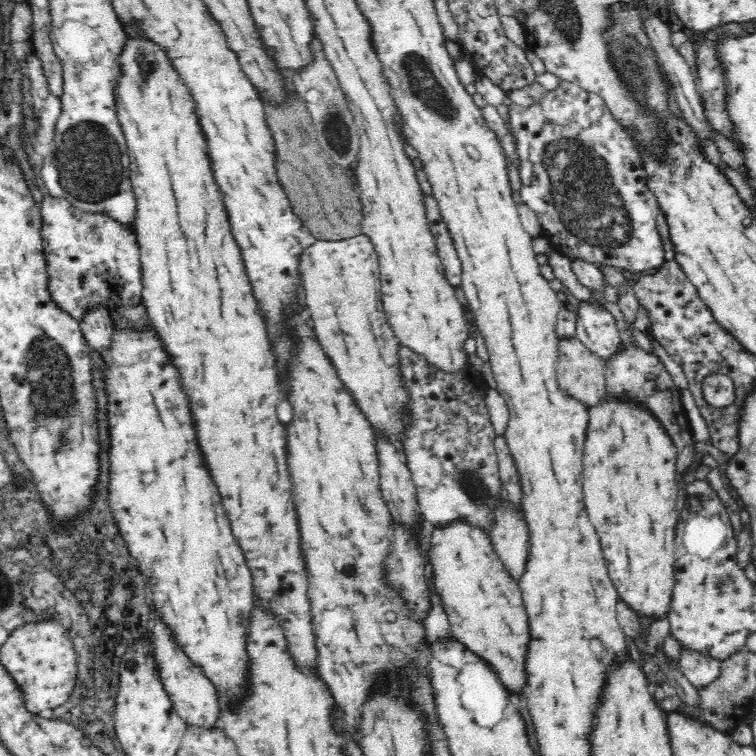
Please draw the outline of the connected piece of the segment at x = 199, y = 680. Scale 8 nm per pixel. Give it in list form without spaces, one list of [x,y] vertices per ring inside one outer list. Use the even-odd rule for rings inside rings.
[[[160,618],[156,620],[156,625],[151,630],[151,634],[156,634],[155,642],[158,645],[156,645],[155,654],[158,654],[160,667],[162,667],[164,686],[166,686],[180,718],[184,719],[184,724],[198,729],[216,729],[218,718],[220,718],[218,714],[220,714],[222,708],[218,686],[212,682],[212,679],[200,665],[194,664],[186,656],[186,653],[176,644],[176,641],[170,637],[168,628],[165,628]]]

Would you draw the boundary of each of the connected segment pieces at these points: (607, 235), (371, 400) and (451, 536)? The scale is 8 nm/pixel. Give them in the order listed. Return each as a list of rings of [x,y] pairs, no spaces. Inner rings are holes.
[[[562,81],[554,90],[548,91],[545,97],[535,105],[521,107],[511,104],[506,110],[508,135],[512,137],[514,143],[514,153],[518,164],[519,175],[521,176],[522,186],[519,193],[522,203],[526,204],[532,212],[536,213],[537,219],[542,227],[542,235],[549,240],[551,250],[570,259],[586,261],[600,268],[608,267],[612,269],[622,268],[628,272],[642,272],[650,274],[658,270],[667,260],[664,257],[663,238],[658,232],[657,220],[661,212],[657,196],[651,191],[647,171],[645,170],[645,160],[643,153],[632,140],[630,133],[624,131],[622,126],[616,121],[611,110],[606,106],[603,98],[592,91],[586,91],[578,85],[568,81]]]
[[[362,234],[356,238],[348,240],[330,242],[317,240],[310,249],[302,256],[302,273],[303,273],[303,288],[304,288],[304,304],[306,305],[307,314],[312,324],[312,330],[315,332],[315,337],[319,342],[319,346],[324,350],[324,353],[329,357],[329,362],[336,369],[336,374],[341,381],[341,385],[347,390],[347,394],[352,398],[357,408],[364,415],[366,421],[372,425],[372,430],[380,440],[381,444],[392,445],[396,449],[400,461],[407,464],[408,456],[406,451],[407,438],[410,437],[411,426],[415,425],[415,413],[411,410],[412,392],[408,391],[408,380],[404,378],[402,367],[402,354],[404,346],[396,337],[395,331],[392,329],[391,323],[388,321],[388,316],[383,307],[381,295],[381,278],[379,277],[377,254],[369,238]]]
[[[468,524],[448,525],[444,529],[431,529],[430,539],[431,558],[434,558],[435,563],[435,586],[438,586],[439,594],[443,595],[444,604],[447,604],[455,640],[468,652],[482,658],[510,694],[520,696],[528,684],[527,654],[531,642],[531,627],[518,579],[507,569],[506,562],[495,549],[489,533],[482,529]]]

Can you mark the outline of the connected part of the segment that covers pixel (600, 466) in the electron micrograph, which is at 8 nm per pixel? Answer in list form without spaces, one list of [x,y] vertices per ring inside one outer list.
[[[602,402],[598,406],[589,407],[591,411],[591,421],[587,430],[587,441],[585,442],[584,450],[584,468],[583,473],[583,501],[585,504],[585,512],[588,515],[589,521],[594,525],[596,533],[602,547],[604,560],[606,561],[608,578],[616,593],[618,593],[619,601],[623,601],[636,613],[636,616],[646,618],[646,620],[664,620],[664,617],[671,616],[673,610],[673,600],[675,597],[675,584],[677,580],[677,553],[675,552],[675,536],[679,522],[680,513],[678,513],[678,484],[676,479],[678,477],[677,466],[680,462],[680,453],[678,453],[677,446],[672,442],[672,439],[658,424],[658,421],[650,415],[650,413],[634,407],[634,405],[626,405],[626,403],[606,403]]]

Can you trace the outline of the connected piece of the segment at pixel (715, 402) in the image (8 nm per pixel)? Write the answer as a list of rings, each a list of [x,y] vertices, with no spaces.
[[[708,372],[702,380],[701,388],[708,404],[718,408],[735,405],[740,398],[736,397],[738,388],[734,385],[734,380],[723,372]]]

